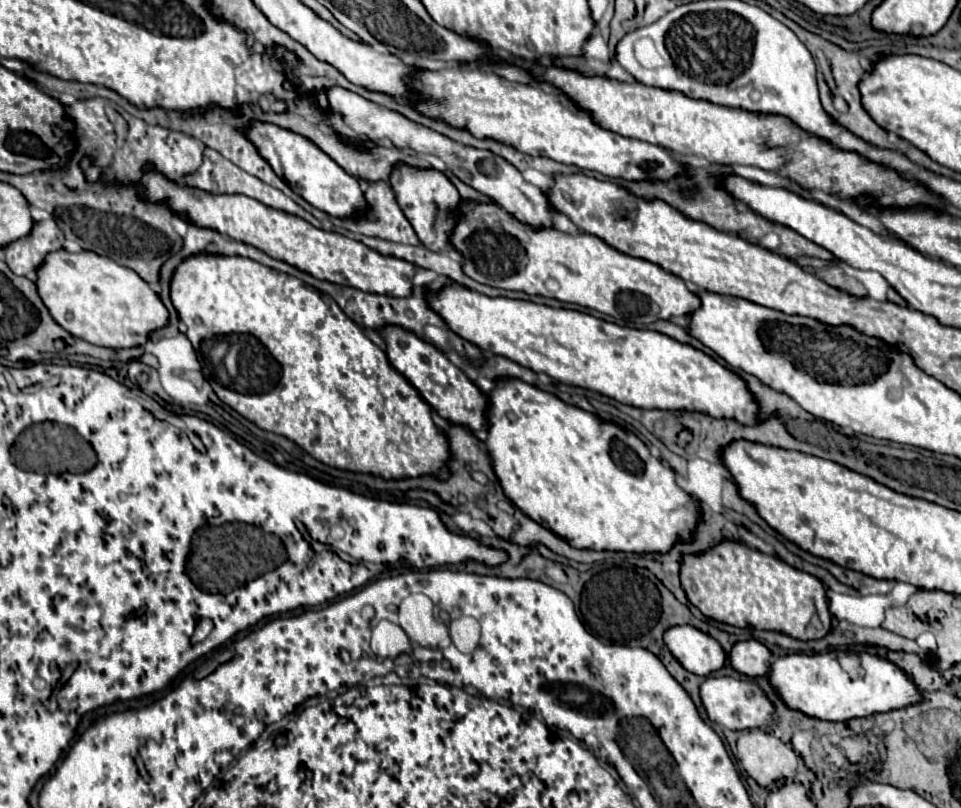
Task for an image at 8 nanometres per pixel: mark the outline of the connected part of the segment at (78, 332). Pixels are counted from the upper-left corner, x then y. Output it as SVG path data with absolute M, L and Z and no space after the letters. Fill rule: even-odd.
M57 250L47 254L43 266L37 270L35 284L55 322L73 336L95 346L143 346L153 330L169 324L165 304L135 270L93 252L73 254Z

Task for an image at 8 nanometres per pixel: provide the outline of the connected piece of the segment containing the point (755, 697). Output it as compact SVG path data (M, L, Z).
M709 676L699 686L703 708L711 722L723 724L729 730L747 730L747 728L759 728L765 726L767 714L773 712L773 704L767 700L767 696L761 692L761 688L749 680L737 680L737 678L715 678Z

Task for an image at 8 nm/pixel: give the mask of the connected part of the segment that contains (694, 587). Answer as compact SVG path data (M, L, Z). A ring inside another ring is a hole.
M723 542L701 556L685 556L681 584L695 608L729 626L745 628L747 622L751 628L789 634L805 642L825 638L833 626L827 586L819 578L739 542ZM815 616L817 622L811 622Z

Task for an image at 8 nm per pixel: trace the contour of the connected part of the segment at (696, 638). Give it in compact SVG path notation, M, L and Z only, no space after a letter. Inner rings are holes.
M693 626L669 628L665 632L665 646L683 668L699 676L709 676L725 662L725 652L719 642Z

